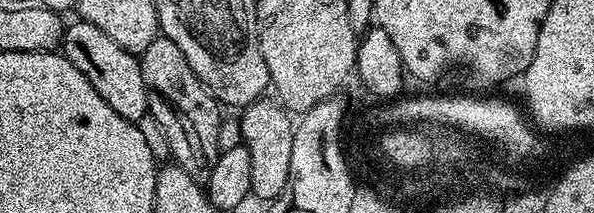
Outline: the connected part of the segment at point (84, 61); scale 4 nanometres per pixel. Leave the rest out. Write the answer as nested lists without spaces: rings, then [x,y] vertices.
[[[82,18],[76,19],[76,24],[68,23],[63,30],[63,42],[61,45],[61,54],[85,78],[89,78],[89,86],[109,102],[112,110],[117,110],[121,118],[132,122],[138,122],[139,119],[148,113],[147,110],[147,91],[145,90],[145,78],[141,78],[141,66],[139,65],[139,56],[136,53],[125,50],[109,38],[97,26],[90,24],[88,20]]]

